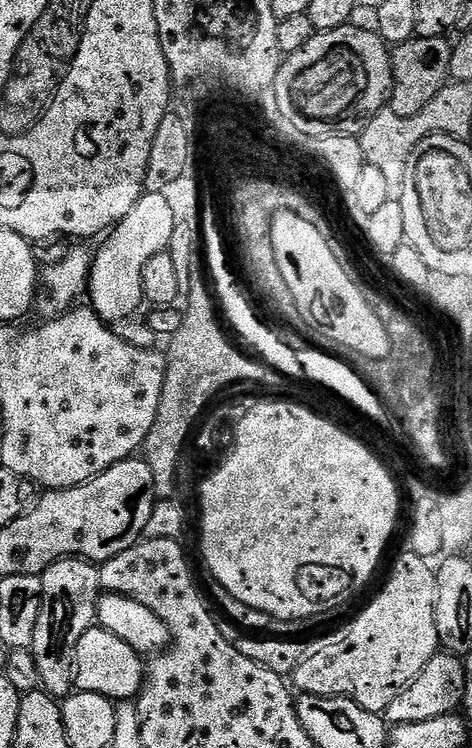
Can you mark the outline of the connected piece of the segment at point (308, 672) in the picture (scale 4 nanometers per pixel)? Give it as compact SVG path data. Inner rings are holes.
M411 550L405 552L405 556L397 558L384 589L353 620L345 623L343 634L335 642L320 647L311 658L305 658L292 671L290 684L297 693L305 696L345 696L366 710L382 714L386 706L402 694L404 687L426 670L426 662L441 651L436 625L436 568L428 565L431 563L425 557Z

